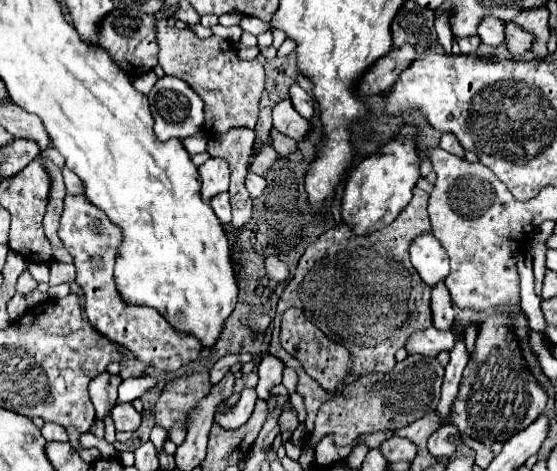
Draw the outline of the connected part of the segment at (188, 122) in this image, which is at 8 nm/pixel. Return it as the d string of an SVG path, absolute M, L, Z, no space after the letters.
M164 75L156 81L156 85L152 87L152 91L148 93L148 101L150 101L150 111L154 117L154 133L160 141L166 141L170 137L178 137L184 139L188 135L200 133L202 123L204 123L204 103L202 99L198 99L198 95L178 77L172 75Z

